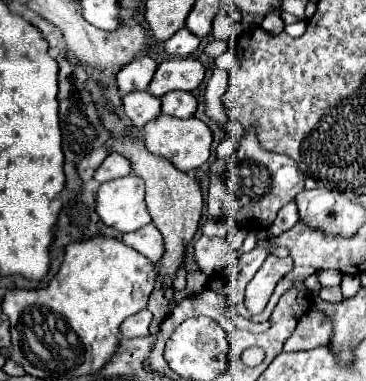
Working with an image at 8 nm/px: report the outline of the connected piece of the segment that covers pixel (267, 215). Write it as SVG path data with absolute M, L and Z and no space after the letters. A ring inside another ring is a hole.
M254 128L246 130L240 146L228 158L216 158L210 164L210 188L208 202L210 206L222 206L220 214L236 220L246 228L266 228L274 222L278 210L292 202L298 192L304 190L304 174L292 158L284 154L268 152L260 146ZM256 200L256 204L252 204ZM258 222L258 226L256 226Z

